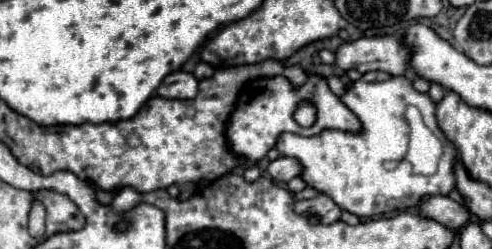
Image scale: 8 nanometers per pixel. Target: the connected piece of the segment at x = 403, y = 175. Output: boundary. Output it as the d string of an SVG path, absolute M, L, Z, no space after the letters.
M408 76L391 77L389 81L375 81L375 83L355 81L353 87L349 87L341 99L357 117L363 119L361 133L345 133L345 131L331 131L331 129L323 131L315 137L283 133L275 145L277 151L283 157L291 157L301 163L299 177L307 183L307 187L329 195L333 199L333 203L337 203L337 207L341 207L341 211L349 211L357 217L373 217L373 215L383 215L389 211L407 211L407 209L415 207L421 201L421 197L425 197L425 195L449 195L449 191L455 187L455 177L453 177L453 161L457 159L455 149L447 149L443 153L441 165L439 165L437 173L431 177L413 175L411 171L405 171L405 165L397 165L397 169L393 169L393 171L383 165L385 161L399 161L399 149L407 149L407 145L409 145L409 129L405 125L407 103L403 101L403 93L405 93L403 89L409 89L409 81L413 85Z

